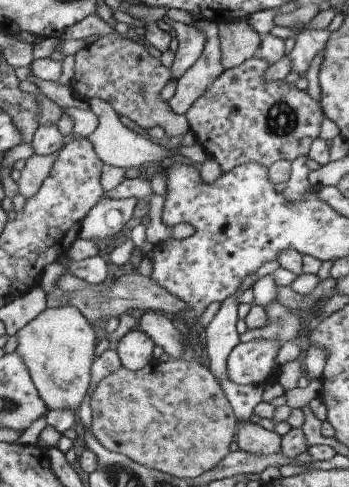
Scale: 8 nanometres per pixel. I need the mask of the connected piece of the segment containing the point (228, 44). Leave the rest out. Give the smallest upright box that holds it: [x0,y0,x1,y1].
[218,18,258,70]

